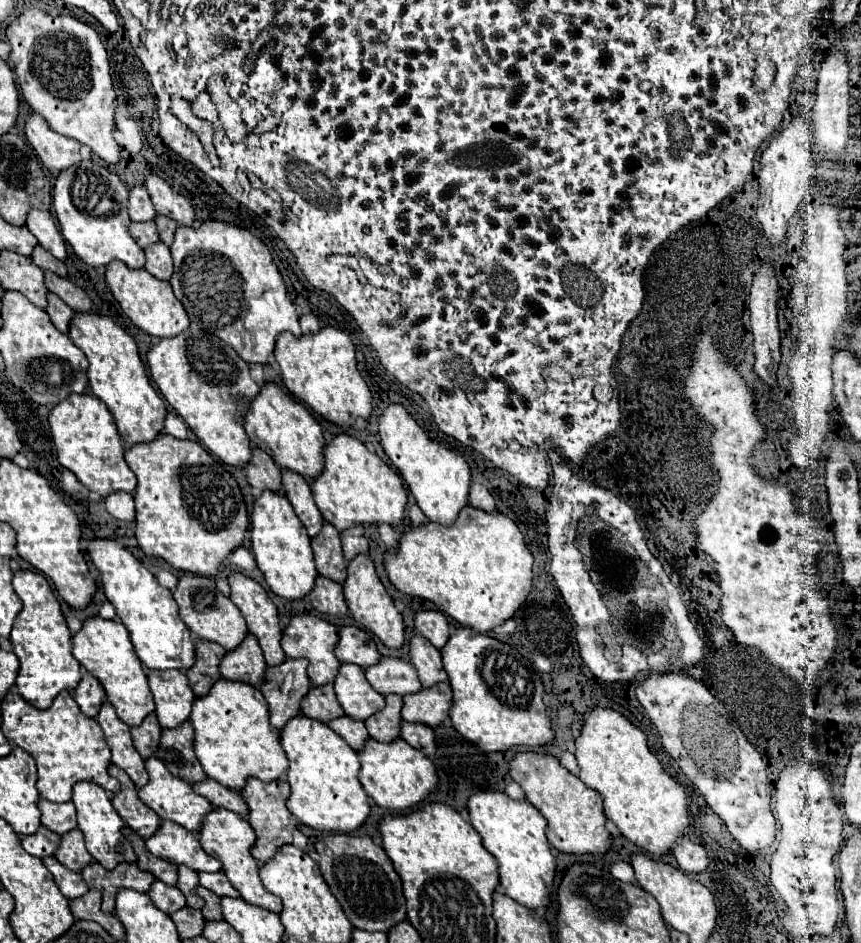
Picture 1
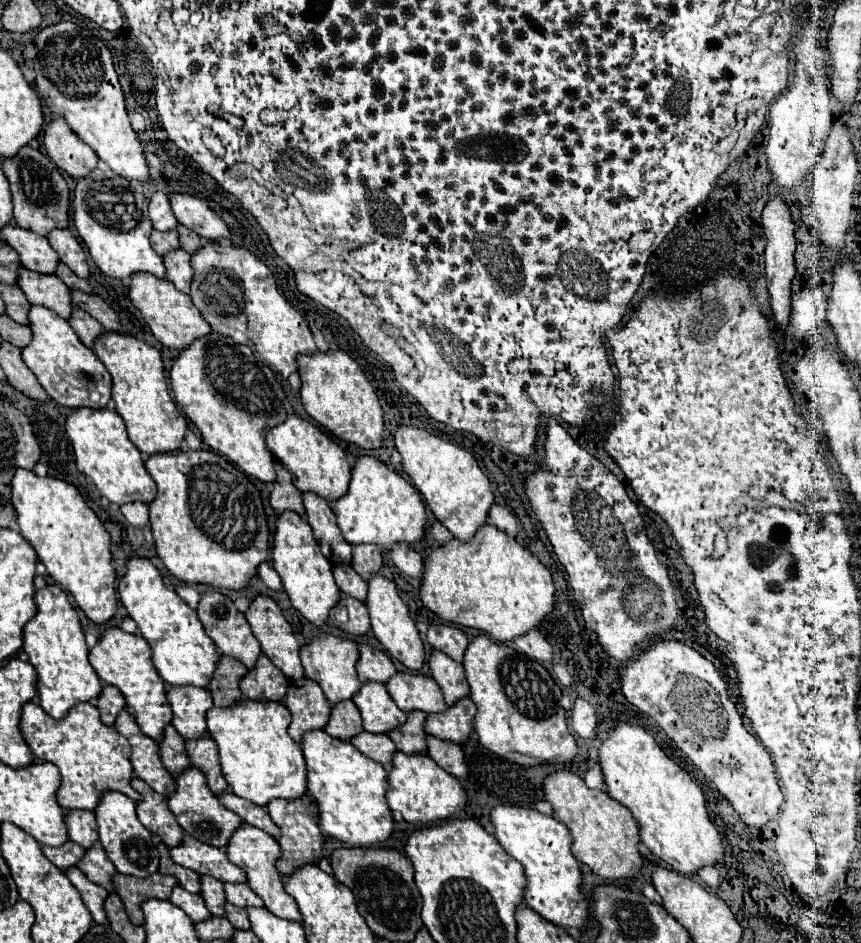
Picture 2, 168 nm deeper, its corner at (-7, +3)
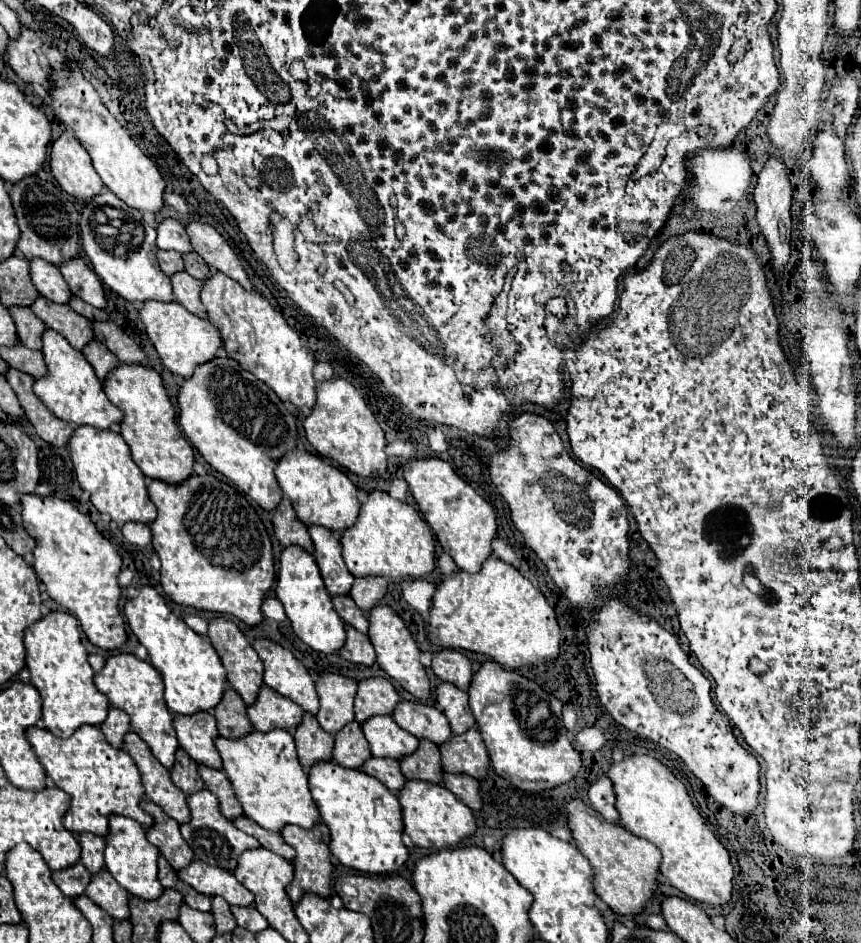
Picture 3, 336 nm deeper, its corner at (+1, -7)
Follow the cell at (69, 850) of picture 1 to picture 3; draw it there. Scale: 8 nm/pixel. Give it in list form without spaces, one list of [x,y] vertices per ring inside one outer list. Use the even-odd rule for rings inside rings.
[[[105,868],[99,870],[91,878],[91,882],[85,888],[85,894],[97,906],[101,906],[111,918],[115,918],[115,920],[127,920],[129,918],[129,910],[127,910],[129,892],[123,886],[119,886],[115,882],[115,878]]]

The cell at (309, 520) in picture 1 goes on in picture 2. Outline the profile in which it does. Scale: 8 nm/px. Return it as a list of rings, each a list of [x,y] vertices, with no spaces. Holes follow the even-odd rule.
[[[303,494],[303,502],[307,510],[307,522],[313,528],[313,536],[321,552],[331,560],[331,564],[351,564],[353,550],[337,528],[331,504],[317,494]]]

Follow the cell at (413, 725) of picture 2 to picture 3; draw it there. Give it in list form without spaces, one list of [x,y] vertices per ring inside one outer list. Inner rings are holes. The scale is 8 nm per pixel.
[[[421,738],[419,746],[413,754],[407,754],[399,760],[401,772],[405,778],[415,780],[427,780],[441,784],[441,760],[439,760],[439,748],[433,746],[433,742]]]

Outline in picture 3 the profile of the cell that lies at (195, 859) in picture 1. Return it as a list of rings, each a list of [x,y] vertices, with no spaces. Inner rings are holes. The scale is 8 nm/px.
[[[193,860],[189,866],[177,870],[177,876],[205,896],[221,896],[235,906],[253,904],[253,894],[241,882],[237,882],[231,872],[223,868]]]

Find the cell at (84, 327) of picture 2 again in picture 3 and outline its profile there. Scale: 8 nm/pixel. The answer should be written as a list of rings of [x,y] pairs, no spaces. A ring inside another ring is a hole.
[[[91,340],[81,352],[87,358],[87,362],[93,366],[99,380],[103,380],[107,372],[115,368],[115,362],[119,362],[99,340]]]

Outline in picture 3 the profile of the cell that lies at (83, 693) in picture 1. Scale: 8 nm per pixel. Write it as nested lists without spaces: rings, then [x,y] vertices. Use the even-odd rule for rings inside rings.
[[[109,708],[109,714],[107,714],[105,722],[103,722],[99,728],[101,728],[105,740],[107,740],[111,746],[123,748],[123,746],[121,746],[121,738],[131,730],[131,726],[129,726],[129,716],[127,716],[123,710],[119,710],[119,708]]]

